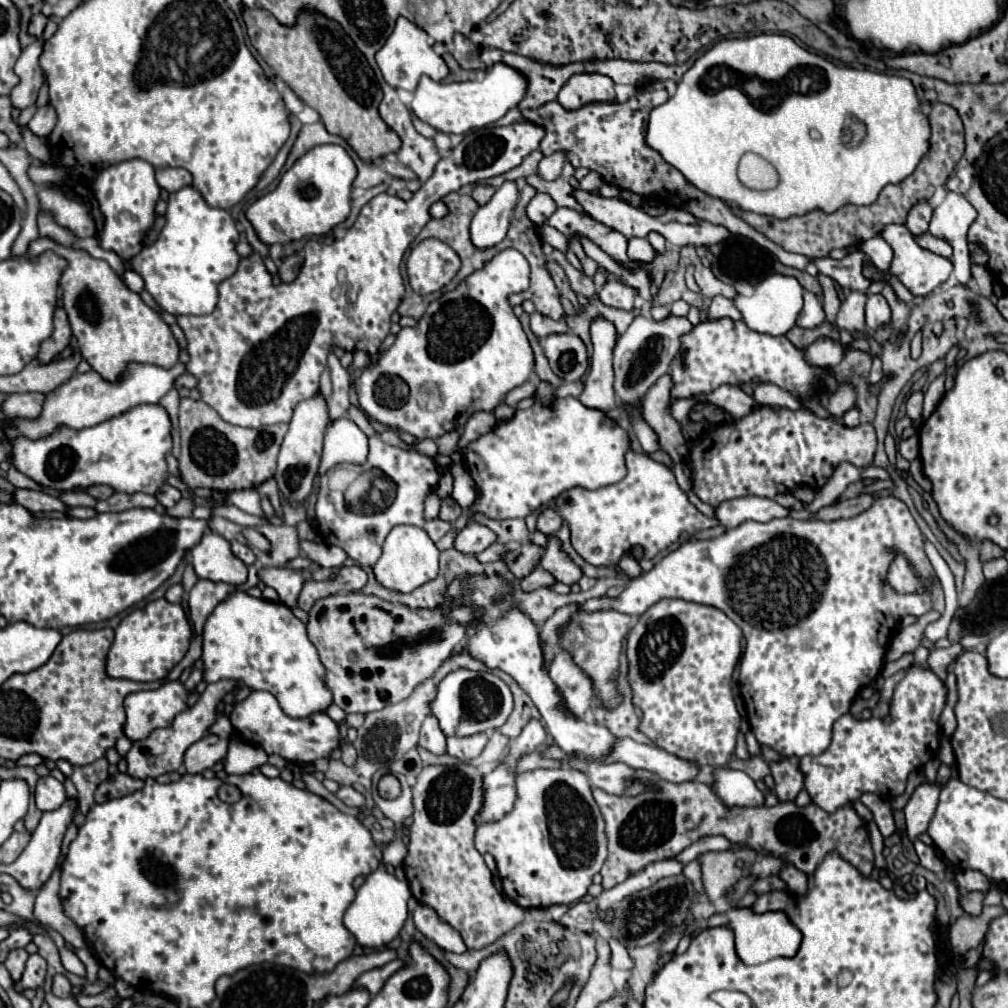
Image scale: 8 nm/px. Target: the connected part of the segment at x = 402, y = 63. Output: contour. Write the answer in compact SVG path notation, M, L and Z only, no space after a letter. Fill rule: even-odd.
M397 17L395 21L395 29L393 33L387 37L385 45L377 51L375 55L375 61L385 77L385 81L391 85L391 87L401 87L405 91L413 91L421 79L421 75L429 75L433 77L435 81L441 81L443 77L449 75L449 67L447 63L443 61L441 55L437 55L433 51L433 47L429 45L429 37L427 33L415 25L413 21L405 19L405 17Z

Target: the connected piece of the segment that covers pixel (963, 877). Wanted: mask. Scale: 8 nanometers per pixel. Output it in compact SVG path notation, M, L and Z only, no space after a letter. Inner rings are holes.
M969 869L969 871L961 871L957 875L957 885L963 891L987 891L989 889L989 879L981 871Z

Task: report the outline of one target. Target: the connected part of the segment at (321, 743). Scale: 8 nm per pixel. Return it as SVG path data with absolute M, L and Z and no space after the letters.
M251 691L249 697L235 705L231 713L231 723L235 731L251 741L253 745L259 745L265 749L267 755L281 755L287 761L293 763L311 763L321 757L329 757L341 743L339 727L327 713L315 713L305 719L293 719L287 717L279 705L279 701L267 693L267 691Z

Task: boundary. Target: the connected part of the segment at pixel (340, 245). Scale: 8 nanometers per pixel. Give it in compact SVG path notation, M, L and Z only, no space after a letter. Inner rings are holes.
M527 119L505 127L489 125L465 135L465 139L453 147L451 155L437 163L433 175L421 185L419 191L413 193L409 201L381 193L361 209L355 225L347 229L343 239L337 239L331 245L323 245L313 239L307 241L305 263L293 283L274 285L272 275L259 253L243 257L235 275L221 281L219 303L213 313L177 317L191 357L187 363L187 373L197 379L201 399L231 425L257 429L273 423L287 423L291 421L295 405L319 391L319 375L326 368L327 355L333 347L341 347L345 351L367 351L375 363L379 359L379 345L389 335L391 315L405 293L399 271L403 253L431 219L429 207L447 193L459 191L467 183L479 183L517 167L531 151L539 147L543 135L545 127Z

